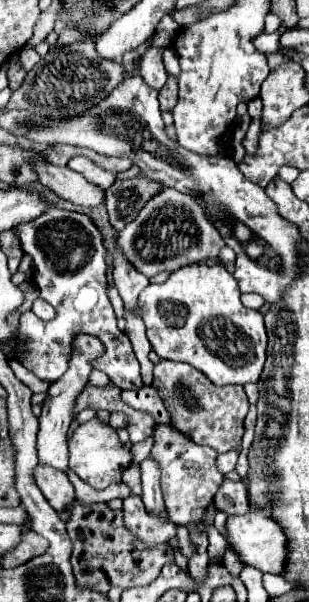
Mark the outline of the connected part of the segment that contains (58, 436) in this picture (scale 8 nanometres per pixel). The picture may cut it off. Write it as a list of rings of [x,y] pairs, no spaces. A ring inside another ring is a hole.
[[[77,334],[73,340],[73,354],[69,358],[69,368],[67,372],[55,380],[49,390],[47,398],[41,408],[39,416],[39,434],[37,434],[37,450],[39,450],[39,462],[53,466],[57,470],[67,470],[67,430],[73,420],[73,410],[75,410],[75,400],[81,394],[81,390],[89,382],[89,374],[93,372],[93,360],[97,360],[105,352],[105,346],[99,338],[93,338],[91,334]]]

